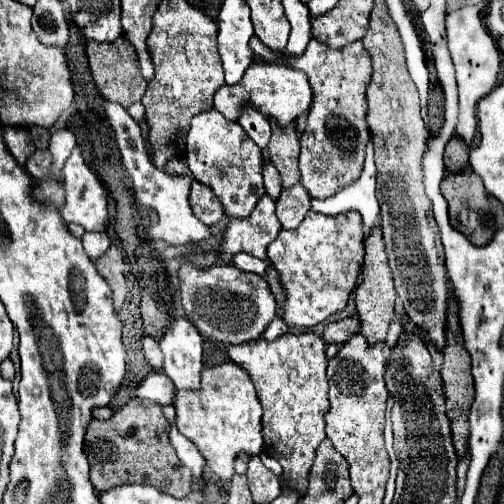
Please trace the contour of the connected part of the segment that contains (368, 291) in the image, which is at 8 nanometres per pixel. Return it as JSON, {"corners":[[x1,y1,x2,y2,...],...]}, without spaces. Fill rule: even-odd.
{"corners":[[374,230,366,242,366,256,364,256,364,266,362,266,362,276,364,282,356,288,356,316,360,320,360,334,368,338,368,344,384,342,388,334,390,320,394,318,394,300,396,300,396,290,392,282,392,272,388,268,386,252,384,252,384,242,382,242,382,232]]}

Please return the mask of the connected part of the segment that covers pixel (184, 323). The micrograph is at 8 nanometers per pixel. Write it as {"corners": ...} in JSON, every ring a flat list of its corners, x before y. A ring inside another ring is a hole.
{"corners":[[176,318,166,330,160,348,164,352,164,372,180,390,200,390,202,336,186,318]]}

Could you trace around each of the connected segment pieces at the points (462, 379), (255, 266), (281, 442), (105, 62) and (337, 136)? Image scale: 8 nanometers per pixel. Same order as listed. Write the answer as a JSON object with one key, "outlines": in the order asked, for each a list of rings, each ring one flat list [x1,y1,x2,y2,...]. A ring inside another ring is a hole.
{"outlines":[[[450,300,446,346,442,350,444,364,442,364,440,374,442,374,442,382,444,382,444,390,446,390,446,416,450,418,450,424,452,424,452,444,456,448,458,458,462,458,468,452,468,414,470,414,470,406,474,402,474,380,470,374,470,354,466,352,466,348,462,344,462,332,460,332,456,314,458,314,458,306,454,300]],[[244,252,236,254,236,258,232,258,232,264,236,268,244,270,244,272,254,272,254,274,260,274,260,276,264,276,266,266,268,266,268,262,262,262,258,258,252,258,250,254,244,254]],[[288,332,272,342,260,338,258,342,228,346,226,350,232,362,242,366,256,386,256,394,264,410,264,452,280,462,284,468,284,480,304,494,316,448,326,438,324,414,328,410,328,360,324,354,324,340,312,332]],[[120,36,116,42,110,42,110,44,108,42,100,44,100,42,90,40,86,44,86,54,88,54,92,78,106,100,116,102,124,108,130,108,134,102,142,100,146,92,146,80,140,74,140,62,136,58,136,48,124,36]],[[256,36,250,41,252,51,255,55,263,57,265,62,280,64,281,61,281,64,292,70,304,72,310,80,314,96,308,110,306,130,300,138,300,146,302,146,300,184,308,190,312,198,320,198,320,200,330,198,332,194,340,192,344,186,360,178,360,170,366,154,364,150,366,150,366,144,372,140,372,134,366,122,366,112,368,112,366,88,372,76,368,52,364,50,362,40,350,42,340,50,332,50,330,46,324,46,322,42,316,42,316,38,312,38,302,56,288,56,272,50,262,50,263,46]]]}

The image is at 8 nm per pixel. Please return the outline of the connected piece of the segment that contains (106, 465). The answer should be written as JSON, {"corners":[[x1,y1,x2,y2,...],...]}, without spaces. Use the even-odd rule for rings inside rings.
{"corners":[[132,398,126,406,108,420,94,420,88,424,84,454,90,462,90,482,96,490,108,490,122,484,150,484,166,494,184,498,192,490,192,476,176,456,168,442,170,422,164,418,162,406,144,398]]}

